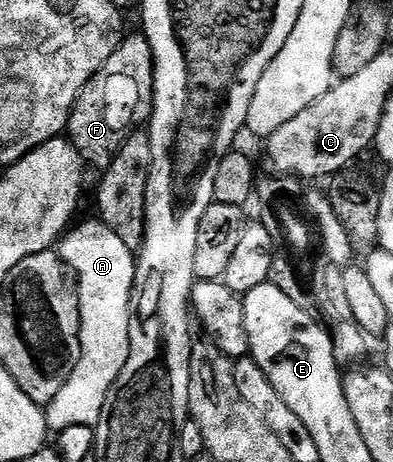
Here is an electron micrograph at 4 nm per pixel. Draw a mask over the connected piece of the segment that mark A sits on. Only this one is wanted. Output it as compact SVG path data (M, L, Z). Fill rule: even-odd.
M99 219L78 225L69 228L58 242L60 258L74 274L78 286L80 354L70 379L66 379L66 387L46 407L48 428L56 435L66 428L94 427L100 422L102 407L118 375L122 375L126 359L130 359L132 346L132 284L136 278L137 254Z

